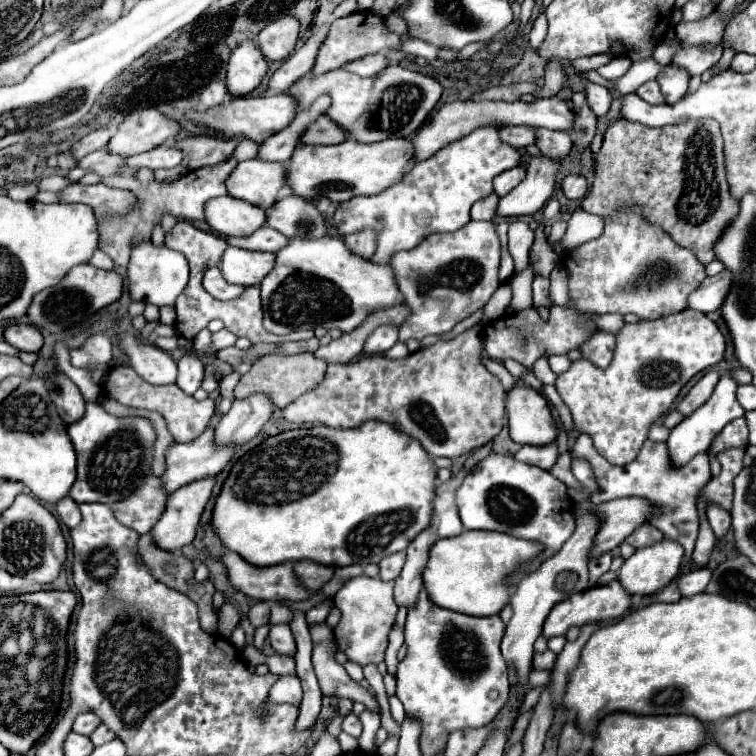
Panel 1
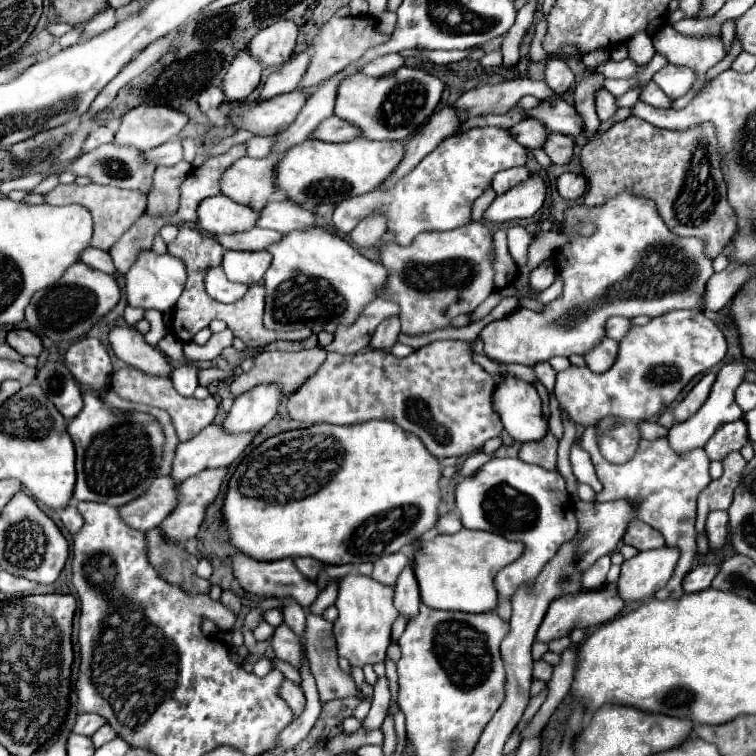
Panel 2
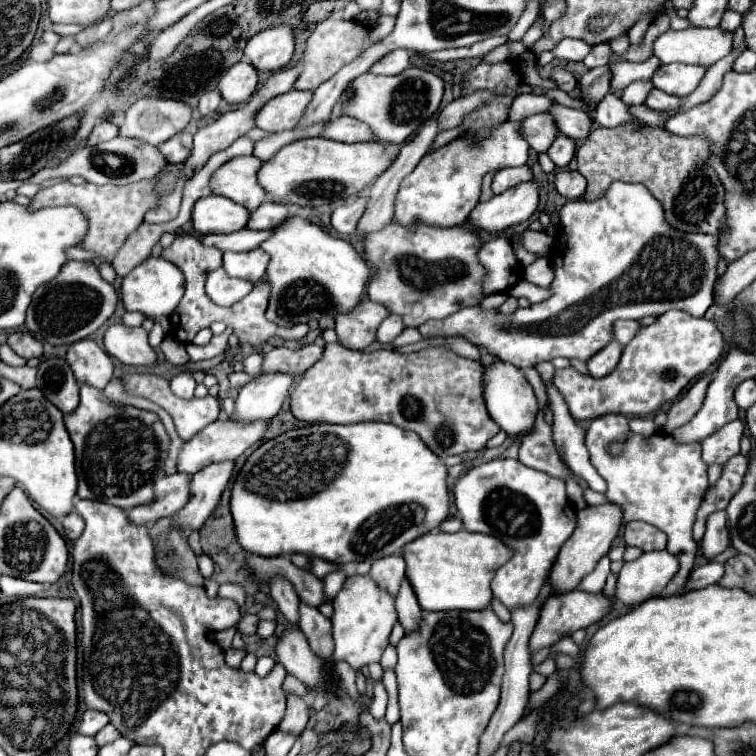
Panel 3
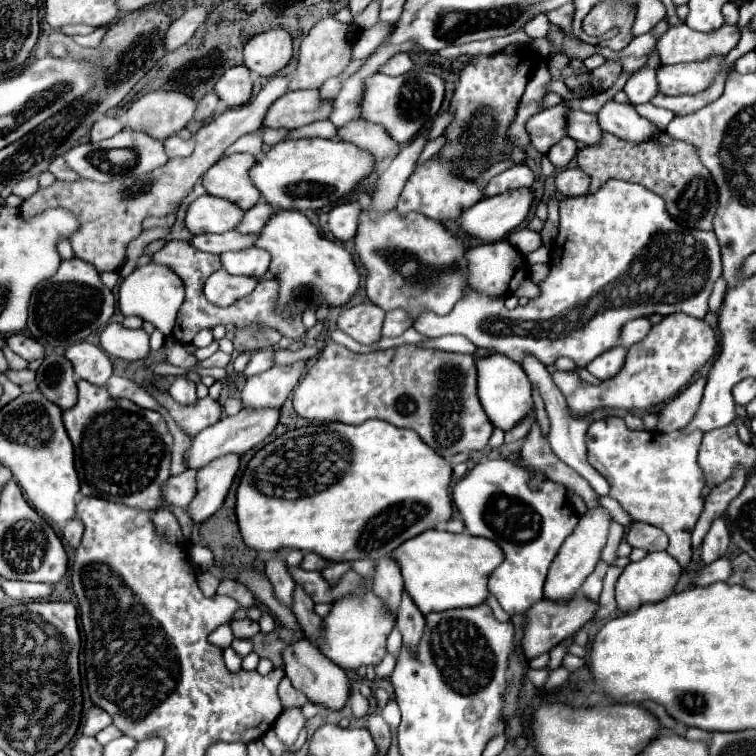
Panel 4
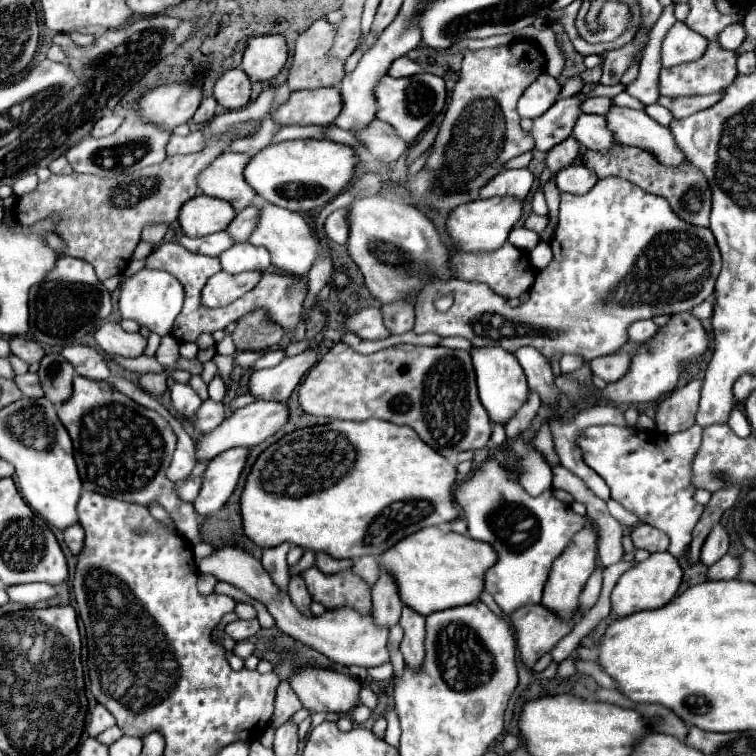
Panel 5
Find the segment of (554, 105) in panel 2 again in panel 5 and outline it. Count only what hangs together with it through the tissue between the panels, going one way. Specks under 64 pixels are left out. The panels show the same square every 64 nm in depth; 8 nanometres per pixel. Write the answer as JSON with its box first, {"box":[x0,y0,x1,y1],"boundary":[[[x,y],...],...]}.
{"box":[572,114,620,152],"boundary":[[[580,114],[572,136],[586,148],[586,150],[596,150],[596,152],[608,152],[612,146],[620,144],[616,134],[608,130],[606,118],[596,116],[596,114]]]}

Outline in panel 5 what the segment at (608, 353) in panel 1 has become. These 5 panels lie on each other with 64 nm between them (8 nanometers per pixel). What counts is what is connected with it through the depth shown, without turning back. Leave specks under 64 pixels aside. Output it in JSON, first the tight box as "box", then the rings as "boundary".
{"box":[590,352,630,384],"boundary":[[[626,352],[610,354],[610,356],[602,356],[602,358],[594,358],[590,362],[590,366],[596,376],[600,376],[608,384],[612,384],[612,382],[618,382],[630,370],[630,356]]]}

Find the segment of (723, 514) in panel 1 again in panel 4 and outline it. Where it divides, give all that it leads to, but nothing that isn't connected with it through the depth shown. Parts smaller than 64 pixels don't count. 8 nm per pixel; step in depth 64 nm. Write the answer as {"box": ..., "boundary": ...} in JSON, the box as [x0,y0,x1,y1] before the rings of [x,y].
{"box":[700,518,730,564],"boundary":[[[716,518],[700,548],[704,564],[712,564],[716,558],[722,558],[724,552],[728,550],[728,542],[730,542],[730,534],[726,528],[726,522],[724,518]]]}

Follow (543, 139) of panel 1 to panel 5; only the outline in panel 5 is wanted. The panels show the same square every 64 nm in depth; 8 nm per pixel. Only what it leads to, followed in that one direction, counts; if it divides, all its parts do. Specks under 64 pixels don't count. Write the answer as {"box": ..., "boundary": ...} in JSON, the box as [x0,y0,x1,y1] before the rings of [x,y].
{"box":[546,138,580,180],"boundary":[[[566,138],[564,142],[560,142],[558,146],[554,146],[548,156],[546,156],[546,166],[550,168],[552,175],[550,180],[554,180],[556,172],[570,166],[572,162],[576,162],[576,158],[580,156],[580,144],[576,142],[576,138]]]}

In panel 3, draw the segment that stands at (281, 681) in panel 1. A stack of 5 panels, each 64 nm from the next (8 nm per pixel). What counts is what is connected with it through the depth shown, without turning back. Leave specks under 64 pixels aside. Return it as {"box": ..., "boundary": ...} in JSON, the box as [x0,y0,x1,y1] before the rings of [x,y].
{"box":[280,696,310,734],"boundary":[[[288,696],[288,708],[286,708],[286,716],[280,722],[280,730],[284,730],[286,734],[302,734],[302,730],[306,728],[306,722],[310,718],[308,706],[302,698],[296,696]]]}

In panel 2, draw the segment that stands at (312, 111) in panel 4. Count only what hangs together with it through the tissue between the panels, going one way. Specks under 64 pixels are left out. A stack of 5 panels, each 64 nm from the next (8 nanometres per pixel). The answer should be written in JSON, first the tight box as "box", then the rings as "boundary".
{"box":[234,90,308,136],"boundary":[[[304,90],[280,94],[256,106],[250,106],[242,114],[236,114],[234,124],[238,128],[250,130],[256,136],[272,136],[280,130],[286,130],[296,120],[296,114],[302,110],[306,100],[308,94]]]}

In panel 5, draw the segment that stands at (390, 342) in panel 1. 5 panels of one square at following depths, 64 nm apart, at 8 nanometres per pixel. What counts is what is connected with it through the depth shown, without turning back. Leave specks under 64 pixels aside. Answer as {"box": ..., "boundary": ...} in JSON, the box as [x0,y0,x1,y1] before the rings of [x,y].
{"box":[382,300,414,334],"boundary":[[[406,300],[384,304],[382,308],[384,324],[392,334],[404,334],[414,326],[414,306]]]}

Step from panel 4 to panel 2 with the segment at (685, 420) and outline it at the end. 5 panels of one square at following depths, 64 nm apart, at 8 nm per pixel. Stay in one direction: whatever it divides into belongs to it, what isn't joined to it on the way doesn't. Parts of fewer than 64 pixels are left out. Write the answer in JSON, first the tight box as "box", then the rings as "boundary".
{"box":[674,372,716,424],"boundary":[[[714,372],[704,374],[704,376],[694,384],[694,388],[686,394],[686,398],[680,400],[680,402],[674,406],[674,422],[676,422],[676,424],[678,424],[678,422],[684,422],[686,418],[694,416],[694,414],[700,410],[700,406],[702,406],[702,404],[706,402],[706,398],[708,398],[708,392],[710,392],[714,380],[716,380],[716,374],[714,374]]]}

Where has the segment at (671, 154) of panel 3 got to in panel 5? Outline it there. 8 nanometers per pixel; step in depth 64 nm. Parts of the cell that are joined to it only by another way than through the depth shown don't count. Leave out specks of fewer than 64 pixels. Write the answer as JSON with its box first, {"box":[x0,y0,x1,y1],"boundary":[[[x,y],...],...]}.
{"box":[582,146,710,226],"boundary":[[[616,146],[610,152],[592,152],[586,150],[582,154],[582,162],[592,168],[598,178],[606,178],[606,176],[620,176],[624,180],[634,182],[636,186],[640,186],[646,192],[658,194],[662,198],[666,198],[672,206],[672,210],[686,222],[694,224],[694,226],[708,226],[708,216],[710,216],[710,188],[708,182],[704,178],[704,174],[700,170],[696,170],[694,166],[684,166],[684,168],[668,168],[662,166],[650,152],[640,150],[640,148],[632,148],[632,146]]]}

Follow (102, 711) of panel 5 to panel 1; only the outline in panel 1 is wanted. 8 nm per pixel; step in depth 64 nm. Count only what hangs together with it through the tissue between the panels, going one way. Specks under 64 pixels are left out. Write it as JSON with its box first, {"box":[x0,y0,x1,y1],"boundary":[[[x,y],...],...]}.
{"box":[72,712,100,736],"boundary":[[[86,712],[86,714],[78,714],[78,716],[76,716],[72,730],[74,730],[76,734],[90,736],[92,730],[96,730],[96,726],[100,726],[100,718],[96,718],[96,714],[92,714],[92,712]]]}

